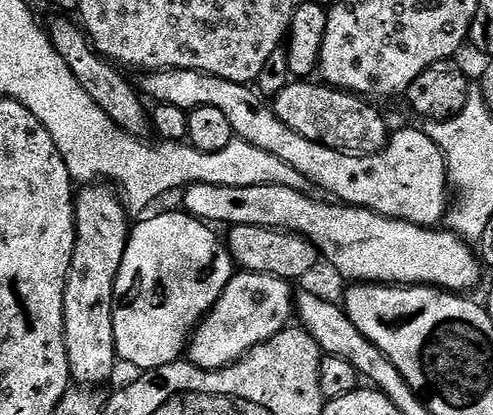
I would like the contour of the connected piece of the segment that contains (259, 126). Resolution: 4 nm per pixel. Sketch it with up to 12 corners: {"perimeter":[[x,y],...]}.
{"perimeter":[[149,72],[149,102],[218,107],[239,140],[321,194],[436,227],[448,164],[423,128],[343,153],[286,127],[252,85]]}

